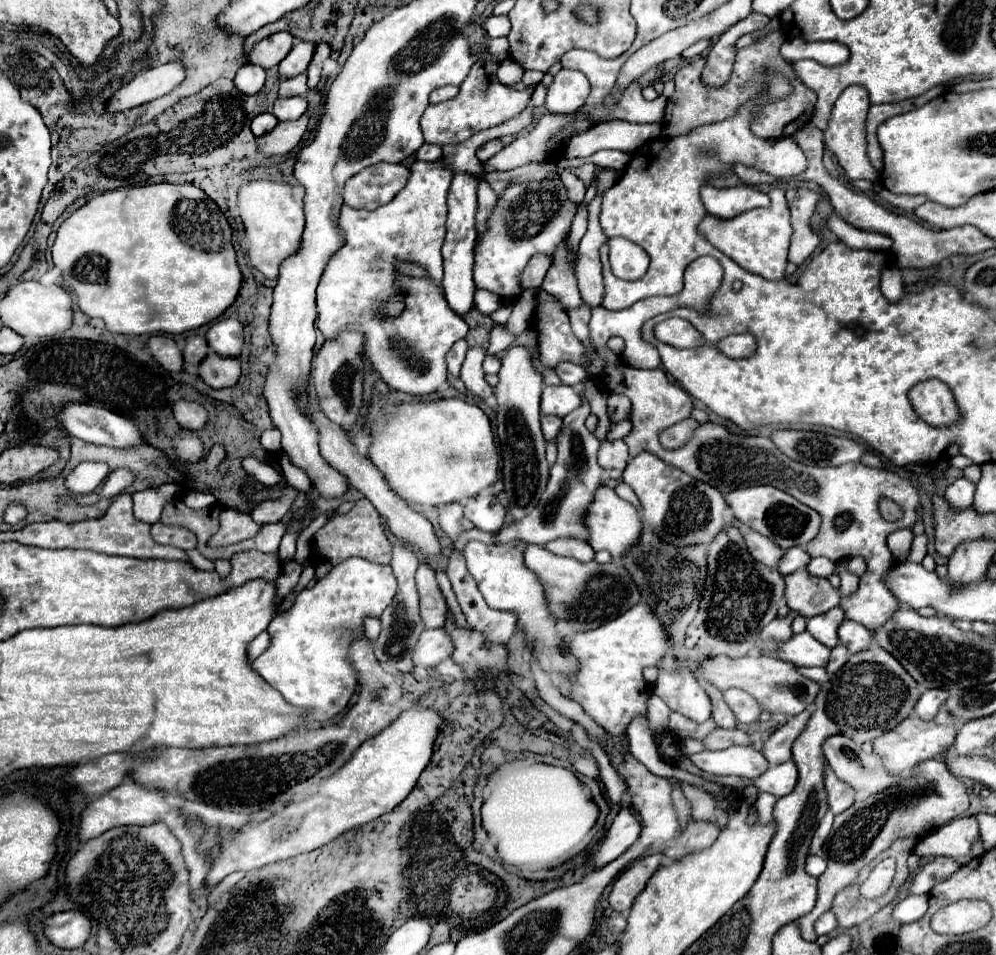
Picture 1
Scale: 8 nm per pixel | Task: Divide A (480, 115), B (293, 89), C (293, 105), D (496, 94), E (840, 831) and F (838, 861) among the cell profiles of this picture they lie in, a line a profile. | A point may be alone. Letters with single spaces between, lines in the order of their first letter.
A D
B
C
E F

